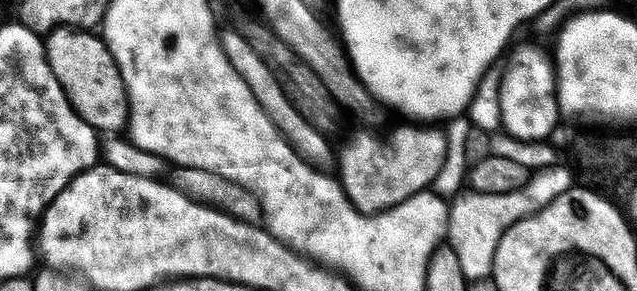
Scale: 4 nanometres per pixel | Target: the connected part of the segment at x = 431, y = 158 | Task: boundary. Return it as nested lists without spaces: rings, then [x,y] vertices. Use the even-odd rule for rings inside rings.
[[[413,128],[417,130],[397,130],[390,136],[389,142],[380,142],[377,138],[365,134],[357,138],[345,150],[345,155],[340,155],[339,181],[345,195],[351,204],[361,214],[386,214],[395,209],[399,204],[411,200],[417,194],[424,194],[436,183],[437,177],[448,159],[448,140],[446,131],[441,128]]]

